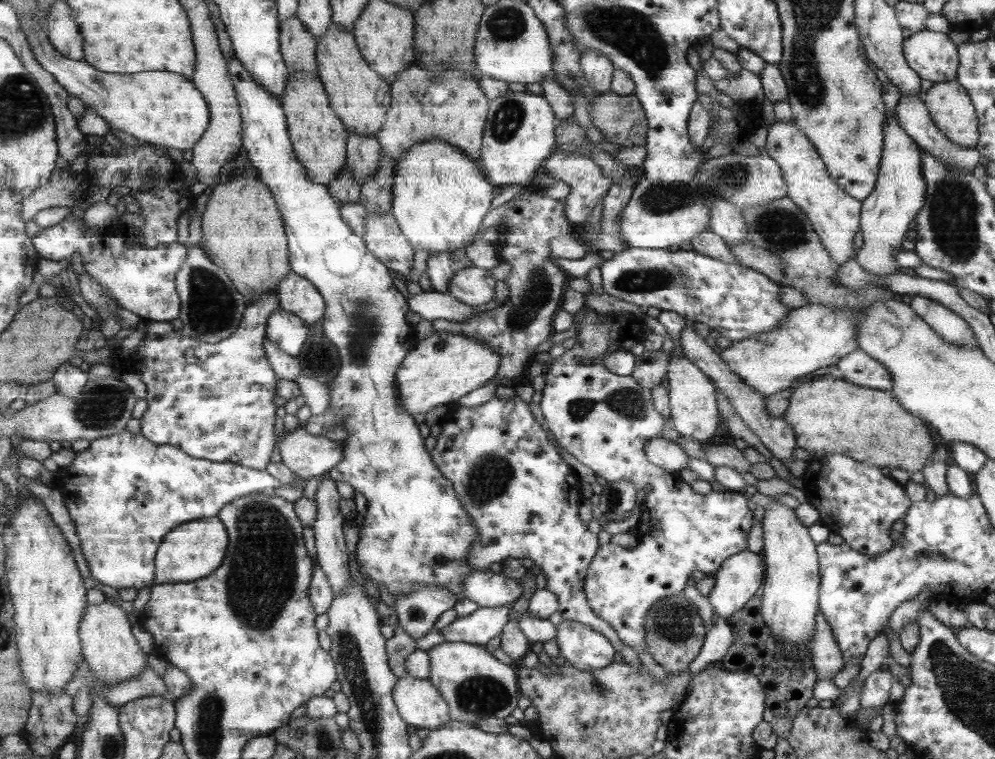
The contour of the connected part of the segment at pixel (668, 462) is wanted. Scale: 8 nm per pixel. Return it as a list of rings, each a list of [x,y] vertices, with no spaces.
[[[652,438],[645,446],[646,458],[664,471],[679,472],[687,466],[689,457],[677,443],[663,438]]]

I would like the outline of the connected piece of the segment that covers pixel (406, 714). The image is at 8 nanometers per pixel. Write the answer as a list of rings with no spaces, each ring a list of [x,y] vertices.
[[[400,677],[394,696],[402,718],[416,729],[431,732],[451,721],[450,704],[429,679]]]

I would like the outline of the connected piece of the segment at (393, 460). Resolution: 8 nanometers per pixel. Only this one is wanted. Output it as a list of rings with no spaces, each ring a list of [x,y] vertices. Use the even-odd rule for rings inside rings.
[[[233,54],[232,59],[227,60],[230,66],[230,73],[232,74],[232,81],[238,92],[240,109],[243,115],[243,140],[247,156],[252,166],[256,168],[258,177],[272,190],[277,204],[280,206],[280,211],[284,218],[285,230],[288,235],[292,270],[296,274],[303,276],[303,278],[307,278],[320,290],[320,293],[325,298],[327,311],[322,320],[324,331],[326,337],[337,345],[340,352],[342,364],[341,371],[337,379],[335,379],[333,383],[327,384],[327,386],[329,386],[332,391],[330,407],[346,416],[344,422],[342,422],[342,426],[348,431],[349,437],[343,441],[345,447],[344,461],[331,470],[330,476],[336,481],[345,481],[352,484],[356,490],[365,494],[369,503],[369,508],[367,508],[367,512],[364,514],[365,524],[363,524],[363,529],[359,532],[360,538],[356,544],[355,557],[358,570],[364,577],[370,578],[372,582],[376,583],[377,589],[378,586],[383,588],[384,585],[387,592],[392,594],[393,597],[400,596],[400,594],[404,594],[404,592],[410,592],[416,584],[426,584],[426,586],[430,586],[431,588],[442,586],[443,588],[452,590],[455,594],[461,595],[462,592],[464,592],[465,581],[470,577],[472,570],[474,570],[469,555],[474,549],[474,546],[476,546],[477,541],[480,540],[480,529],[473,524],[473,520],[471,520],[471,516],[469,516],[469,511],[460,501],[456,486],[445,476],[445,474],[443,474],[443,472],[441,472],[431,452],[427,450],[425,438],[423,438],[423,434],[421,434],[421,430],[419,430],[419,425],[417,426],[415,418],[411,416],[406,411],[406,408],[400,403],[399,391],[397,391],[397,372],[399,372],[401,363],[405,360],[405,357],[417,344],[417,340],[414,339],[414,328],[412,324],[408,322],[408,315],[411,311],[408,298],[405,298],[405,296],[397,290],[397,286],[395,286],[395,282],[393,282],[393,278],[395,277],[394,273],[381,262],[380,258],[377,258],[376,255],[373,255],[372,252],[369,251],[364,238],[357,235],[356,231],[349,226],[349,223],[345,222],[344,215],[341,214],[341,203],[336,198],[333,198],[329,187],[308,179],[307,169],[300,163],[300,159],[296,155],[288,129],[287,113],[282,105],[282,101],[276,96],[273,96],[268,90],[265,90],[260,84],[257,84],[257,82],[252,79],[252,74],[242,65],[242,62],[235,54]]]

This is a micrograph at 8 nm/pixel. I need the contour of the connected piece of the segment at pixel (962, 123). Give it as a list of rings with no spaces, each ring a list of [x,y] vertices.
[[[933,83],[923,96],[923,104],[934,125],[949,142],[961,148],[976,148],[979,119],[975,118],[972,101],[960,83]]]

